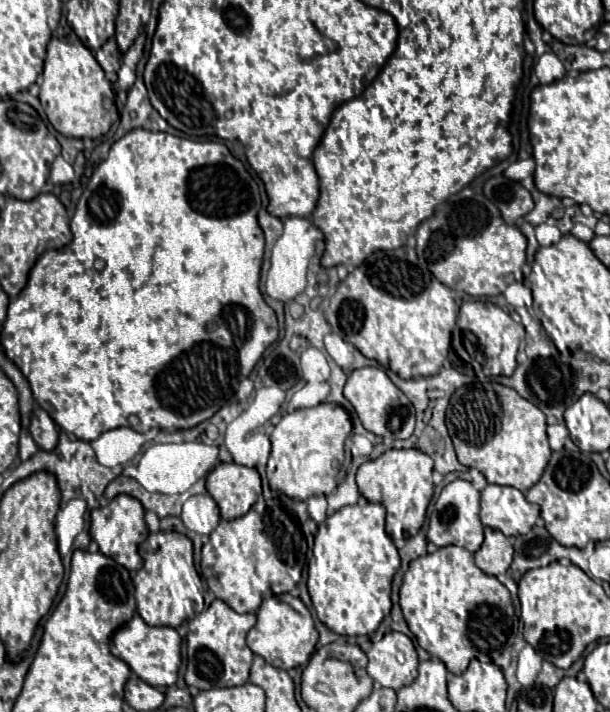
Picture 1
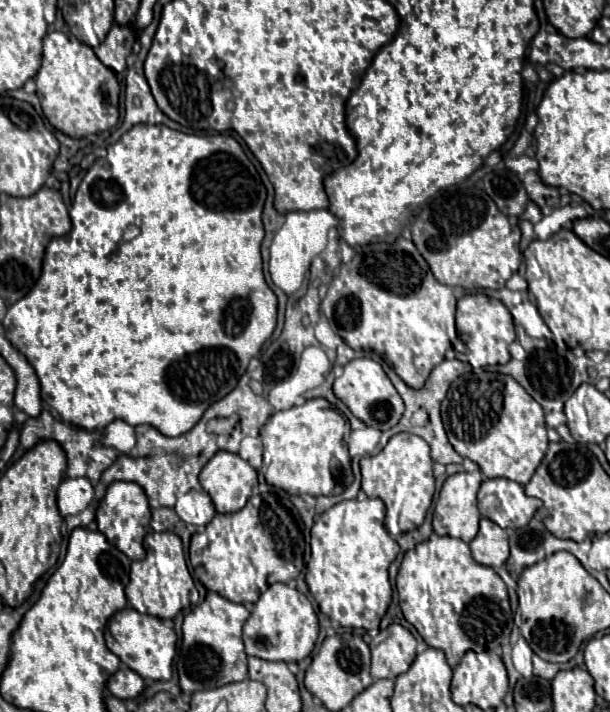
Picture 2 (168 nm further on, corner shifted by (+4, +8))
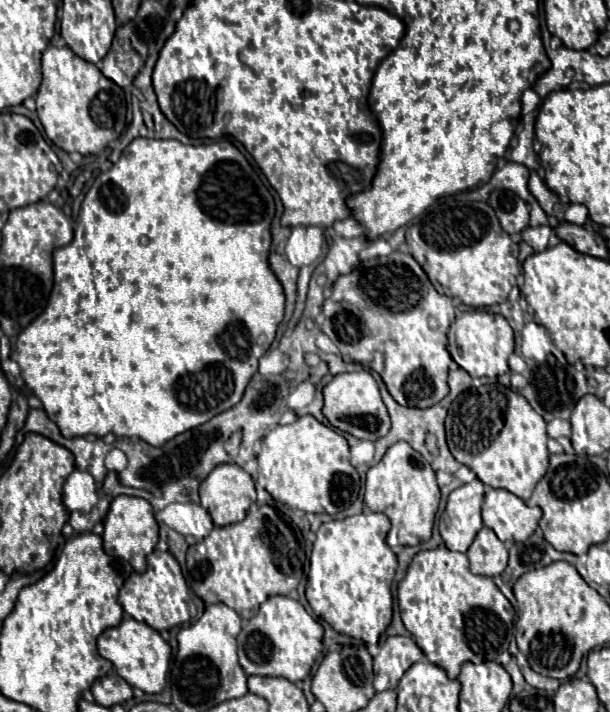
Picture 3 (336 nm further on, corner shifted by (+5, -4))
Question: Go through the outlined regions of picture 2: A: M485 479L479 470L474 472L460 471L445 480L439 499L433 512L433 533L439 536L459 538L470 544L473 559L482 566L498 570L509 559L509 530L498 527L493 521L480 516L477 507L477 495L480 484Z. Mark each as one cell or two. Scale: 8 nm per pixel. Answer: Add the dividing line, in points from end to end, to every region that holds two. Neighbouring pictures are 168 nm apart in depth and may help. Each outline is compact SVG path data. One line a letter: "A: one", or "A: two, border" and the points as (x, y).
A: two, border (482, 517), (479, 520), (478, 530), (470, 543)

